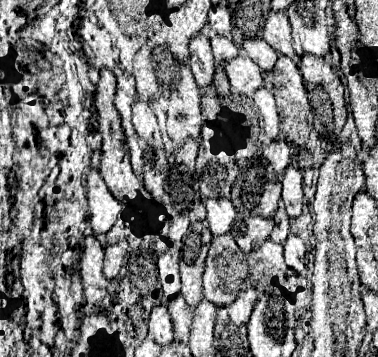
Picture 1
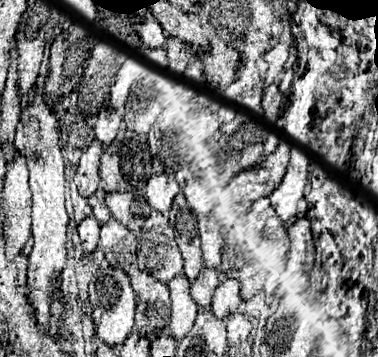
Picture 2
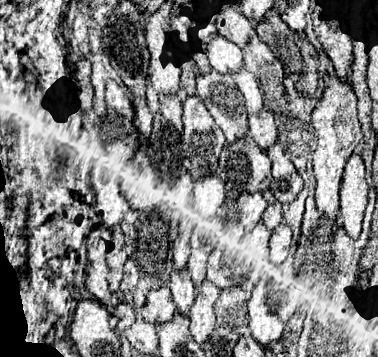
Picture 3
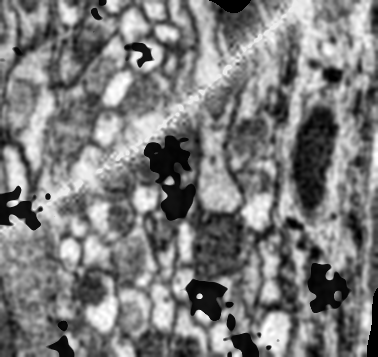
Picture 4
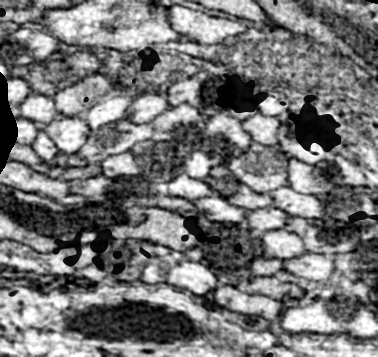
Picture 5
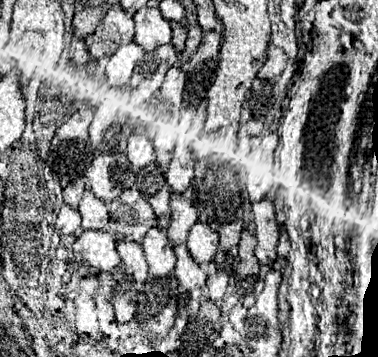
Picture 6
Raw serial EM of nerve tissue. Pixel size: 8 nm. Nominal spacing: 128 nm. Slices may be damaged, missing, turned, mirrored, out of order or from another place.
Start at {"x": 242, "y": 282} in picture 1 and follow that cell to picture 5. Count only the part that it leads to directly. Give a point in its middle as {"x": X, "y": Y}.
{"x": 265, "y": 167}

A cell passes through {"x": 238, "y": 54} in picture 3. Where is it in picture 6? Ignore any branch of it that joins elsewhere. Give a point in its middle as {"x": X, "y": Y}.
{"x": 151, "y": 31}

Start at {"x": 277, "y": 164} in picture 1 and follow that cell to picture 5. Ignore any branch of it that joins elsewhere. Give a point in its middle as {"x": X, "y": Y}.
{"x": 142, "y": 109}

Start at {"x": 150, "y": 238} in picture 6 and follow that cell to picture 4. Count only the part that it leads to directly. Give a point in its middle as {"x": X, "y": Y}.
{"x": 163, "y": 309}

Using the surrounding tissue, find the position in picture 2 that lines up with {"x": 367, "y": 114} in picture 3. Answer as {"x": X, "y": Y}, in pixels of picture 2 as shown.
{"x": 9, "y": 99}

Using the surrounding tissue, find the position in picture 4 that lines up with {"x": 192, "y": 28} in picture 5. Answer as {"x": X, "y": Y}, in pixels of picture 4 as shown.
{"x": 26, "y": 147}

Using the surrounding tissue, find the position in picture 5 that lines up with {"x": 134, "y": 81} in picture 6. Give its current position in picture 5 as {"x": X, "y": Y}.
{"x": 113, "y": 131}

